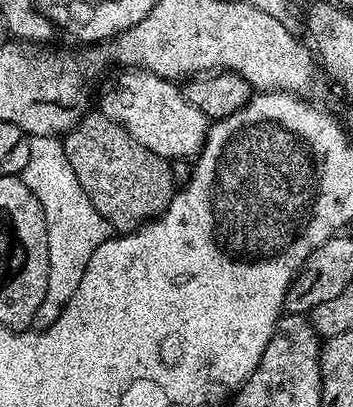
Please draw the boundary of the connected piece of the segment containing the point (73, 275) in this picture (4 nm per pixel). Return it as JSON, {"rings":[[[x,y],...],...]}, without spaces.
{"rings":[[[34,135],[30,138],[30,161],[26,161],[23,181],[38,197],[38,205],[42,205],[42,213],[46,217],[48,230],[48,248],[50,249],[50,273],[46,297],[42,297],[42,305],[38,305],[38,313],[34,320],[37,328],[49,327],[64,311],[64,307],[74,297],[74,289],[82,285],[82,273],[86,273],[86,265],[90,265],[90,257],[94,257],[94,249],[110,238],[110,225],[94,209],[94,205],[78,185],[78,177],[74,177],[74,169],[66,161],[64,144],[54,135]]]}

